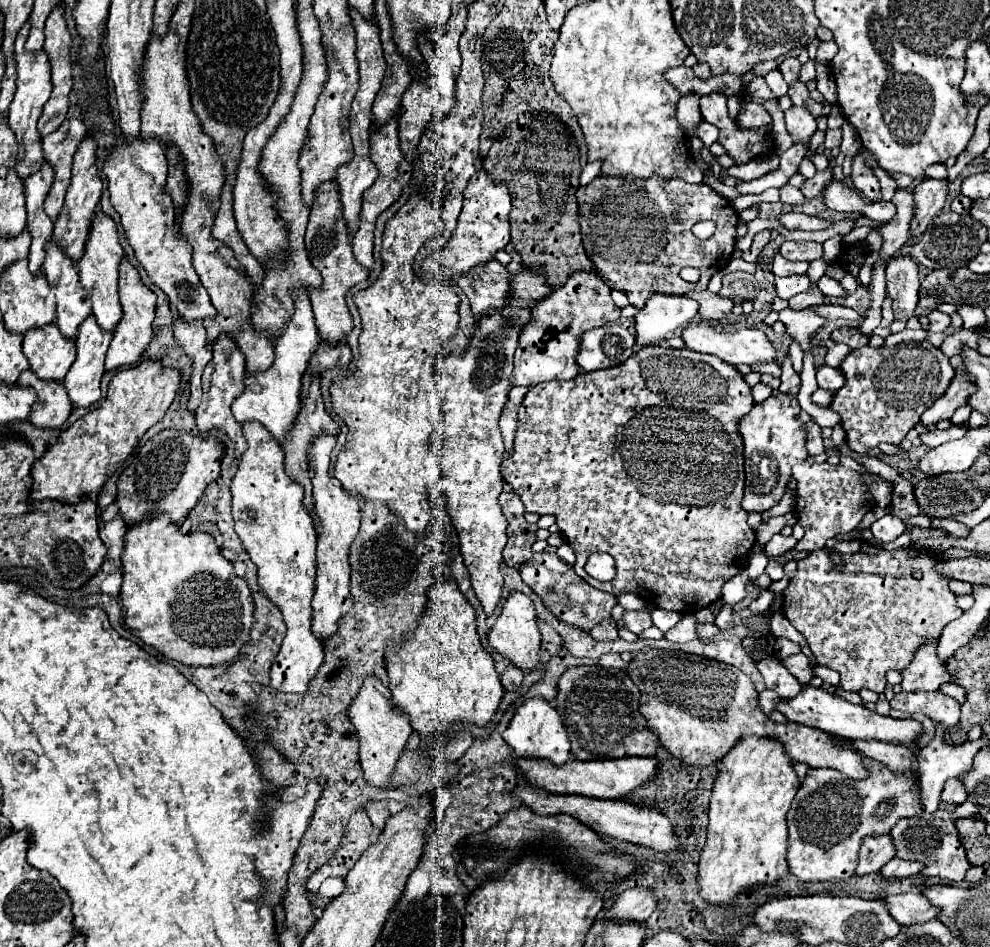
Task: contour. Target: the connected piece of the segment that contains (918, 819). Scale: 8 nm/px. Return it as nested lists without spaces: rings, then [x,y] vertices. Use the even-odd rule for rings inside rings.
[[[945,810],[925,812],[923,816],[913,816],[913,818],[901,818],[891,830],[891,838],[897,850],[897,858],[921,862],[923,876],[935,876],[945,882],[961,882],[967,868],[971,866],[965,856],[965,848],[959,842],[951,814]]]

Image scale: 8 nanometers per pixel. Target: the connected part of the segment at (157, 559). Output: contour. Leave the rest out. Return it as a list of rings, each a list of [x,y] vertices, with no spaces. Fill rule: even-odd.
[[[163,514],[129,528],[121,556],[121,612],[125,624],[165,658],[185,666],[233,662],[249,642],[253,598],[243,578],[233,574],[213,538],[203,532],[183,534]]]

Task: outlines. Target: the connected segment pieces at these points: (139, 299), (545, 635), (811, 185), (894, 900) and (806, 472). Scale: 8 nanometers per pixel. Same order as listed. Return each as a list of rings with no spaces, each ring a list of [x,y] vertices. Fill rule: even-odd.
[[[123,260],[123,264],[119,266],[119,296],[121,296],[121,306],[123,306],[123,318],[117,324],[111,346],[107,350],[107,360],[105,360],[107,372],[135,364],[141,358],[141,354],[145,352],[145,348],[151,344],[151,336],[153,336],[157,296],[155,296],[155,292],[151,292],[147,286],[141,284],[137,270],[133,270],[133,266],[127,260]]]
[[[539,622],[539,632],[541,632],[541,638],[543,638],[541,648],[545,652],[549,652],[551,656],[555,656],[561,650],[561,638],[559,638],[559,634],[549,624],[545,624],[545,622]]]
[[[827,168],[827,170],[819,170],[811,180],[807,180],[801,188],[801,192],[807,196],[807,198],[817,198],[817,196],[823,196],[827,184],[833,180],[833,172]]]
[[[897,894],[897,896],[887,896],[887,908],[891,908],[891,916],[899,920],[903,926],[919,924],[919,922],[929,922],[939,918],[941,908],[933,906],[923,894]]]
[[[829,462],[815,464],[815,466],[795,464],[793,478],[797,480],[795,512],[797,512],[799,524],[805,528],[805,536],[797,542],[793,550],[783,554],[787,558],[793,558],[799,552],[813,552],[813,550],[825,548],[825,542],[837,536],[837,532],[843,534],[843,532],[855,530],[863,520],[863,516],[871,510],[873,500],[861,476],[843,464],[837,464],[837,466]]]

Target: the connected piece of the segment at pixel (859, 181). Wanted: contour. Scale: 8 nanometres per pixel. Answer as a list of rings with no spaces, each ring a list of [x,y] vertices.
[[[857,154],[853,158],[853,172],[851,172],[851,180],[855,184],[855,188],[859,188],[869,200],[881,200],[881,192],[879,192],[879,180],[873,174],[873,168],[867,166],[867,160],[863,158],[863,154]]]

